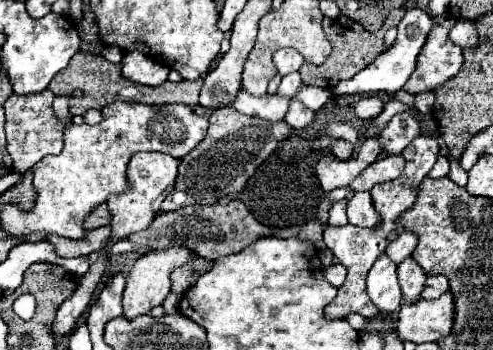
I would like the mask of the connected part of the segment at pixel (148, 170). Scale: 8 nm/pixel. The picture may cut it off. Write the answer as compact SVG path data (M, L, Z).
M138 152L138 154L132 156L132 160L130 160L130 164L128 164L128 174L130 174L130 184L132 184L132 188L130 188L126 194L108 198L108 202L106 202L108 208L110 208L110 212L112 212L112 222L110 222L110 226L112 226L112 236L114 236L108 244L126 238L126 236L132 234L132 232L138 232L138 230L148 228L148 224L152 222L152 218L154 218L156 212L160 210L160 204L164 202L164 198L168 196L168 192L172 192L172 188L174 188L176 174L178 174L176 168L178 168L178 160L176 160L174 156L170 156L170 154L162 154L162 152Z

